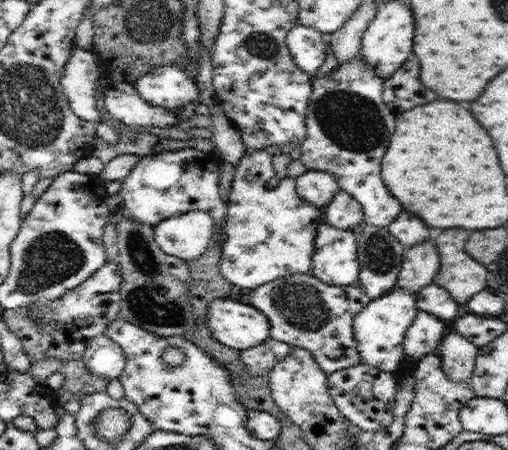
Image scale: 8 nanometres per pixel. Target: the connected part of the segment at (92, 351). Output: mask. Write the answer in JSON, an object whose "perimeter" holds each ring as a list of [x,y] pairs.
{"perimeter":[[[107,335],[93,337],[87,343],[81,360],[92,375],[108,380],[118,378],[126,365],[123,349]]]}

